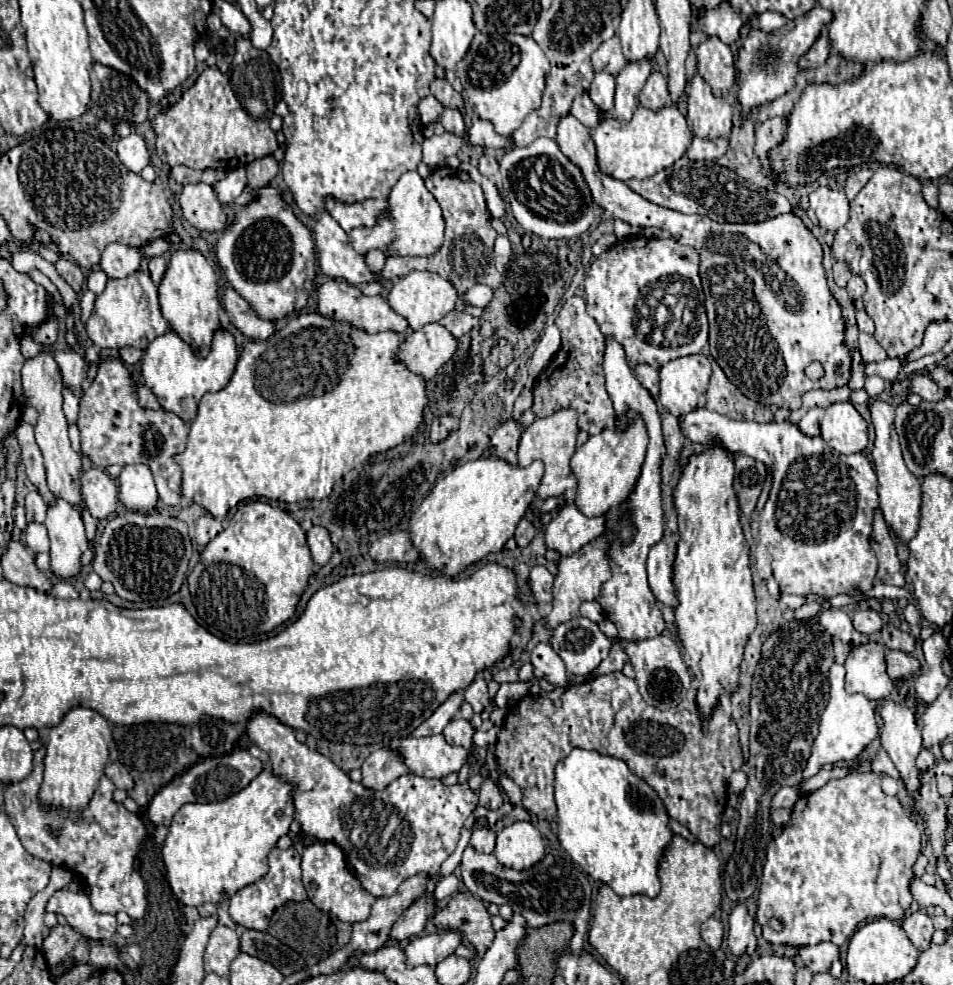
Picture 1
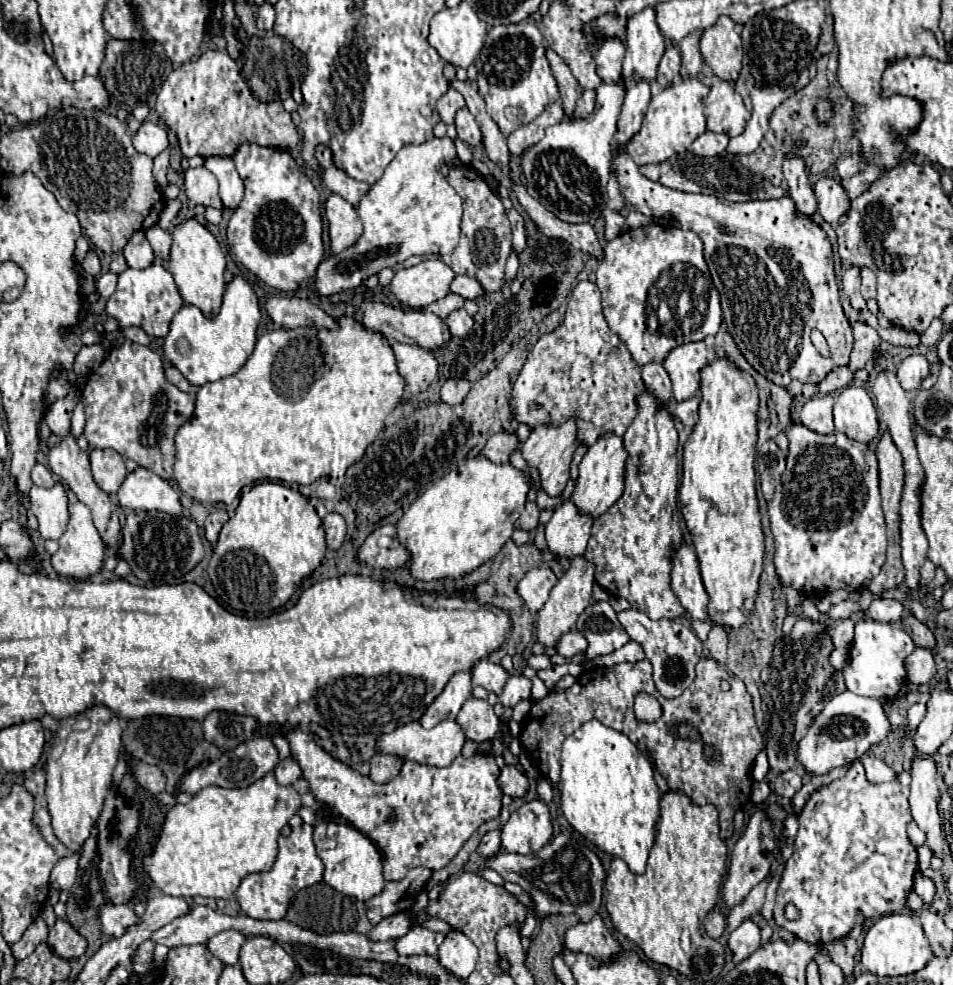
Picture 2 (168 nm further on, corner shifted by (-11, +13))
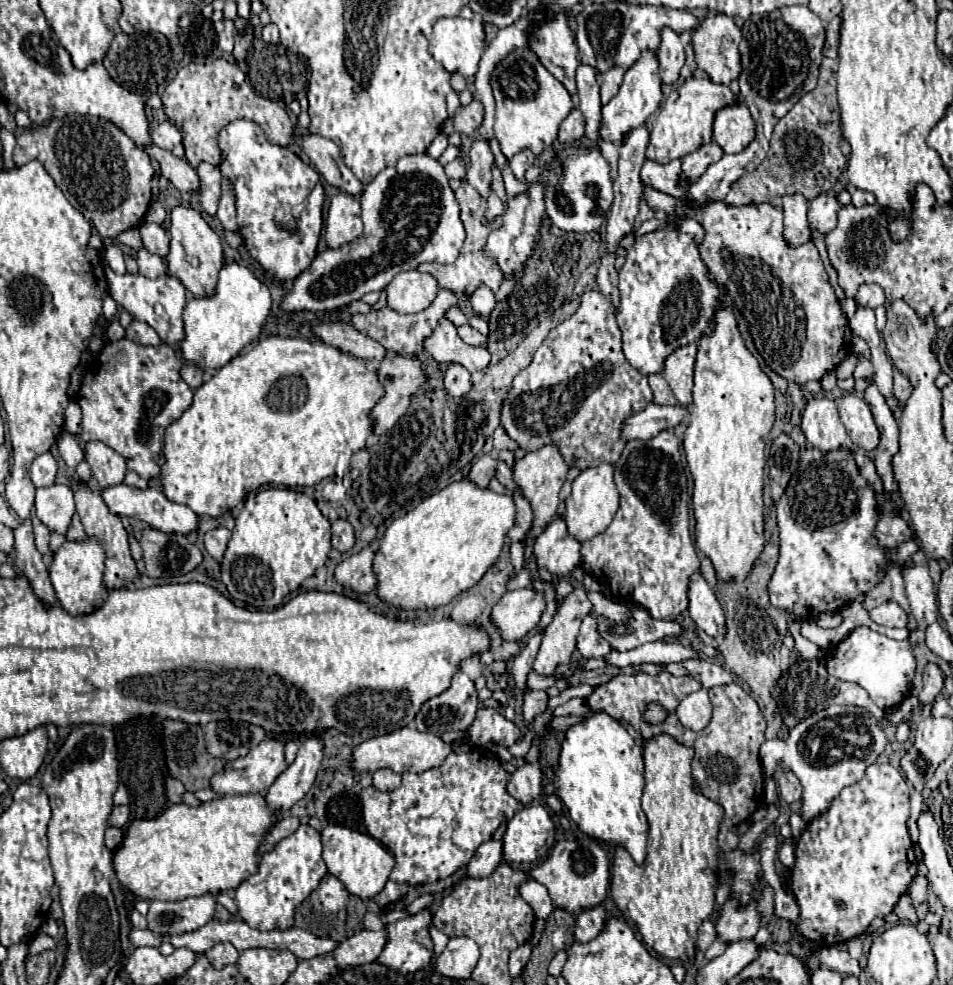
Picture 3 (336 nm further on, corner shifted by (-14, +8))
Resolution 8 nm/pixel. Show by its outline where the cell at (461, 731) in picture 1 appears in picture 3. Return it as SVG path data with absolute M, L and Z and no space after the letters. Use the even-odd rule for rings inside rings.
M479 707L475 721L463 731L449 731L440 736L445 743L453 743L455 739L469 739L475 745L505 745L511 747L519 737L519 729L515 723L507 721L501 713L491 707Z

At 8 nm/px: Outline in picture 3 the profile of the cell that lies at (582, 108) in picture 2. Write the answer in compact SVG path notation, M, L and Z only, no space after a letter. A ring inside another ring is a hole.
M573 109L559 127L559 139L567 143L567 139L583 139L585 137L585 123L581 109Z

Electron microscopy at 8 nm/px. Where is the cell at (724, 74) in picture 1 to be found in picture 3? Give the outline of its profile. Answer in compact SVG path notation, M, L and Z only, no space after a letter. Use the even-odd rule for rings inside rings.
M723 13L705 17L703 23L693 31L693 51L699 69L703 69L713 83L729 85L741 73L739 43L741 43L741 29L735 25L733 17L727 17Z

